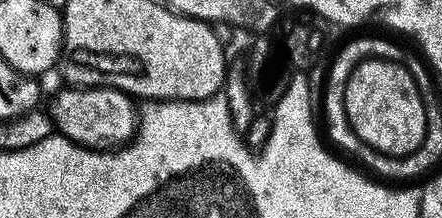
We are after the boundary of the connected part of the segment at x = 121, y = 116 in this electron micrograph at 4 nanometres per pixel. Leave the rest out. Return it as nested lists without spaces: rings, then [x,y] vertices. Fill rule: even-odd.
[[[63,86],[52,98],[49,111],[58,135],[65,140],[72,140],[80,148],[89,148],[96,152],[118,150],[130,144],[139,131],[136,101],[116,88]]]

